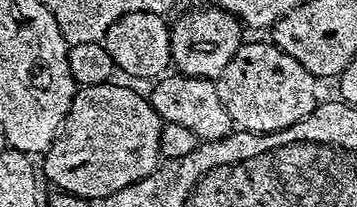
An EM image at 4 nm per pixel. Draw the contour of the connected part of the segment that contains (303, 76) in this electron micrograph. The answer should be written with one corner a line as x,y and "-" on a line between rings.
271,41
267,43
244,42
240,45
235,50
235,55
229,61
229,65
225,65
219,78
214,80
214,85
217,89
217,97
221,97
221,105
225,105
232,124
244,131
256,133
280,131
302,121
317,106
315,76
310,75
300,63
293,61
293,57
289,57
289,53
285,53

